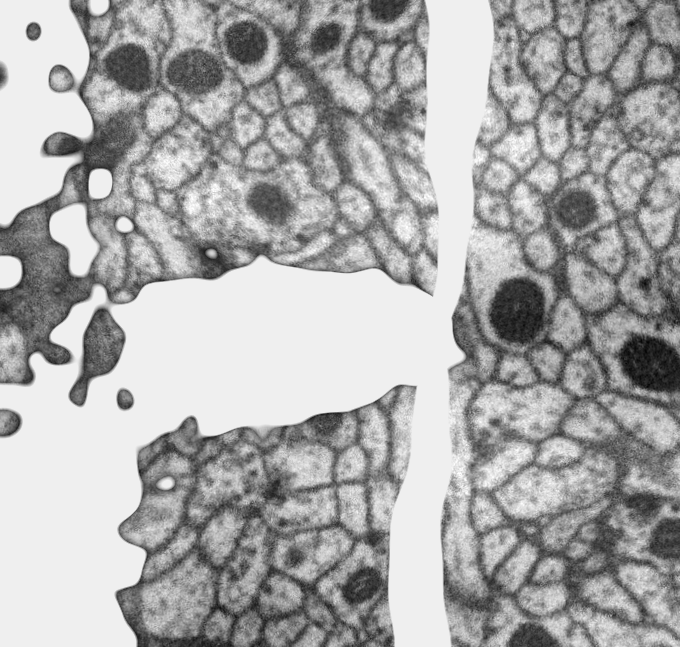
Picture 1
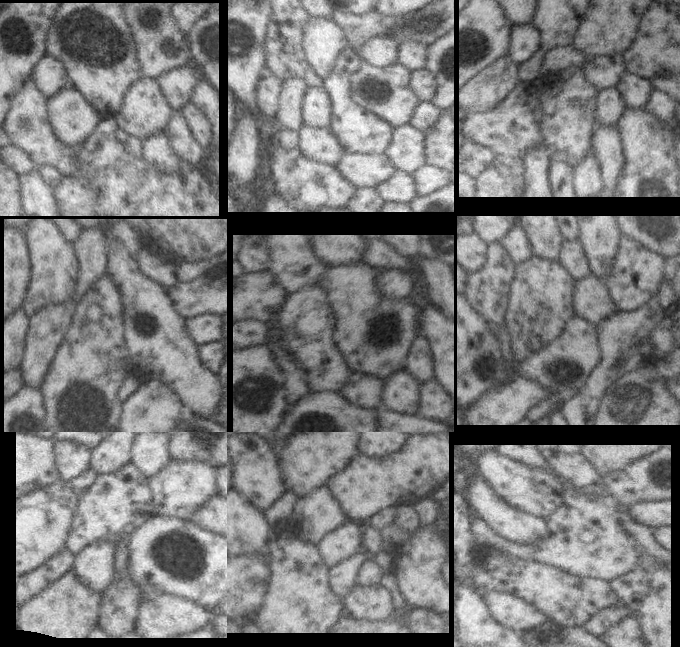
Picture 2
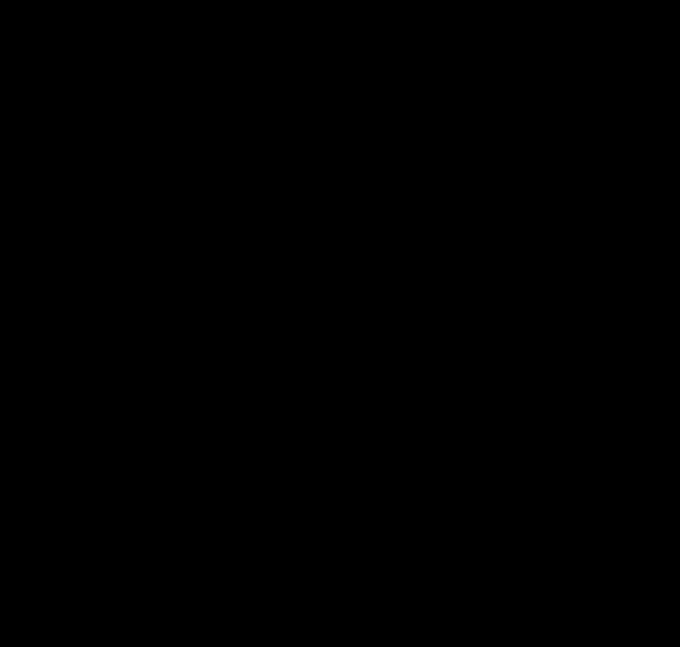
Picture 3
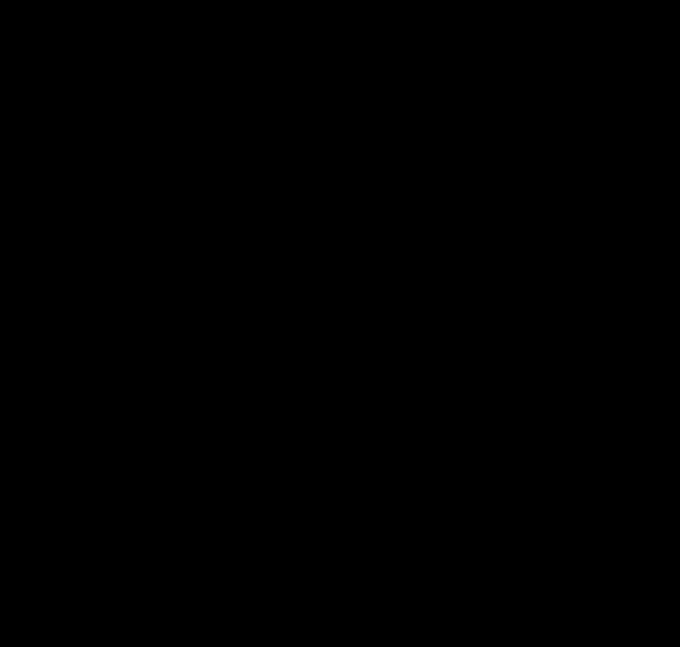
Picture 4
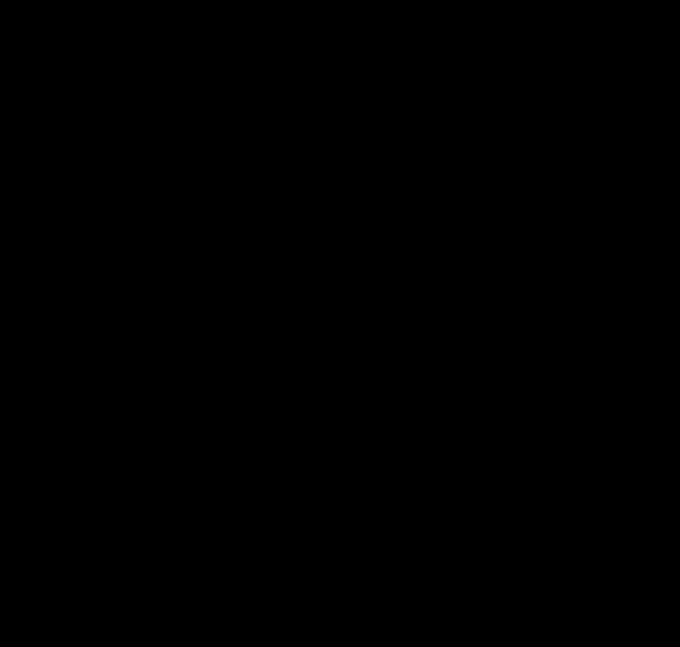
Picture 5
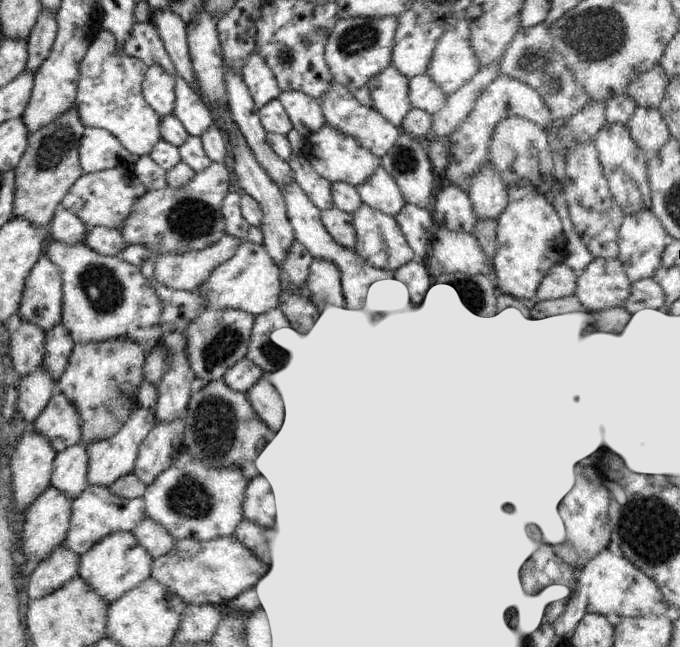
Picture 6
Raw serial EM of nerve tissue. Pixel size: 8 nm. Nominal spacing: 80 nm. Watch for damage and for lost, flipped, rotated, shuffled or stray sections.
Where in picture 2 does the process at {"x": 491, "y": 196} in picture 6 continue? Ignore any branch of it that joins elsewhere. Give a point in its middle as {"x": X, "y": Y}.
{"x": 499, "y": 188}

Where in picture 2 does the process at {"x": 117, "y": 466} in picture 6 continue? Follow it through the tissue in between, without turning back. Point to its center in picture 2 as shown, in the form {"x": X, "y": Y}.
{"x": 111, "y": 454}

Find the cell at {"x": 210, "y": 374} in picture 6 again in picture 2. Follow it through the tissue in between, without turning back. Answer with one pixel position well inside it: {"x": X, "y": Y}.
{"x": 205, "y": 329}

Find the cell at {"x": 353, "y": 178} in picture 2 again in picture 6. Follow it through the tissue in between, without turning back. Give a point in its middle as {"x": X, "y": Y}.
{"x": 382, "y": 194}

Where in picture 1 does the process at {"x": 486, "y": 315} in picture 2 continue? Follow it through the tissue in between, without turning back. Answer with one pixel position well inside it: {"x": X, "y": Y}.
{"x": 639, "y": 287}

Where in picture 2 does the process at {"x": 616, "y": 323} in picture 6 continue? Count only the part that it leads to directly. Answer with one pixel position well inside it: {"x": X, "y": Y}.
{"x": 590, "y": 299}

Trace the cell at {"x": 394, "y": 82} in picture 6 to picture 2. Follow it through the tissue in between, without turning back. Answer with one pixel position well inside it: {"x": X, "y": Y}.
{"x": 383, "y": 92}

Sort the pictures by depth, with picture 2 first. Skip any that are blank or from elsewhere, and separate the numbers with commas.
2, 1, 6

